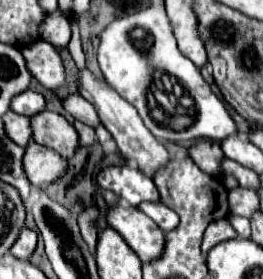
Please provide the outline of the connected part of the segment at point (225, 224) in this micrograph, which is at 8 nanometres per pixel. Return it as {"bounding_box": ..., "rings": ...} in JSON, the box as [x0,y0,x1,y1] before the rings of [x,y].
{"bounding_box":[201,218,237,253],"rings":[[[226,218],[215,219],[215,221],[211,221],[209,223],[209,227],[207,227],[207,231],[205,231],[205,237],[203,237],[203,245],[201,245],[201,249],[203,249],[203,253],[207,253],[211,247],[215,247],[215,243],[219,243],[219,241],[227,241],[229,237],[233,239],[237,235],[236,231],[231,227],[231,223]]]}

